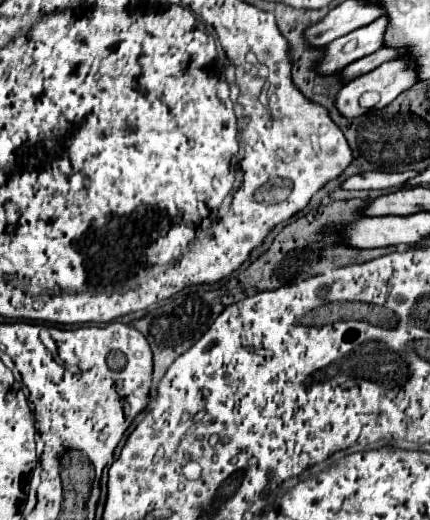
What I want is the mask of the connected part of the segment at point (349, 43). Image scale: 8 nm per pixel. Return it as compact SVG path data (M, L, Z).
M379 17L373 23L325 45L325 61L321 61L321 69L317 73L333 73L333 69L345 69L349 63L381 49L385 27L387 17Z

